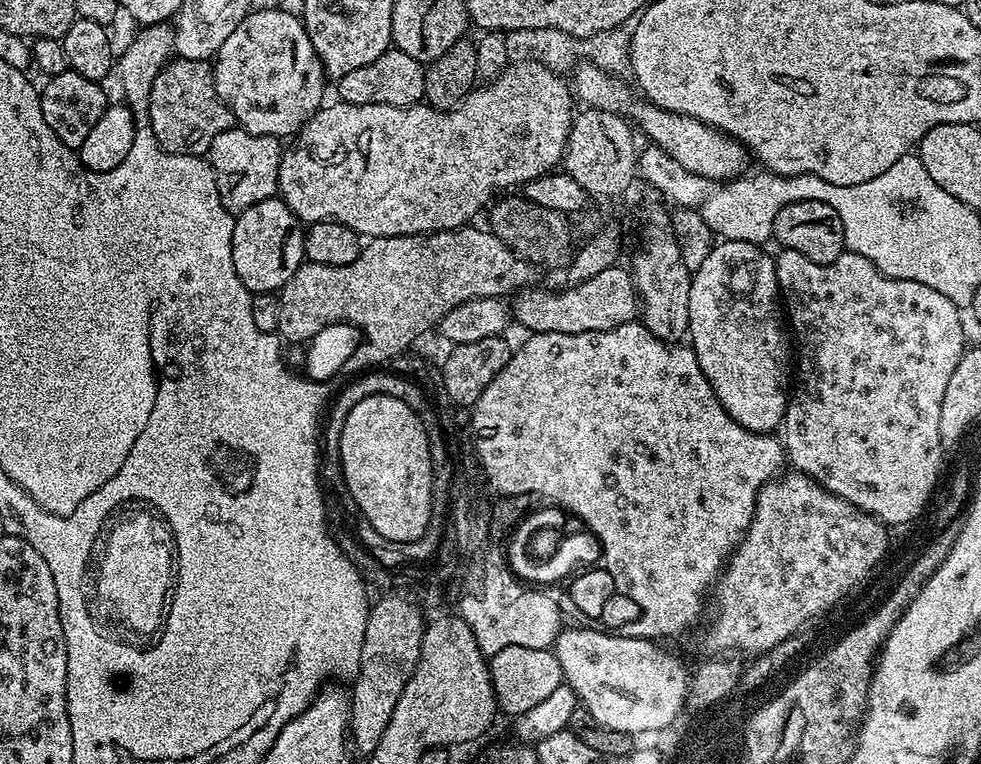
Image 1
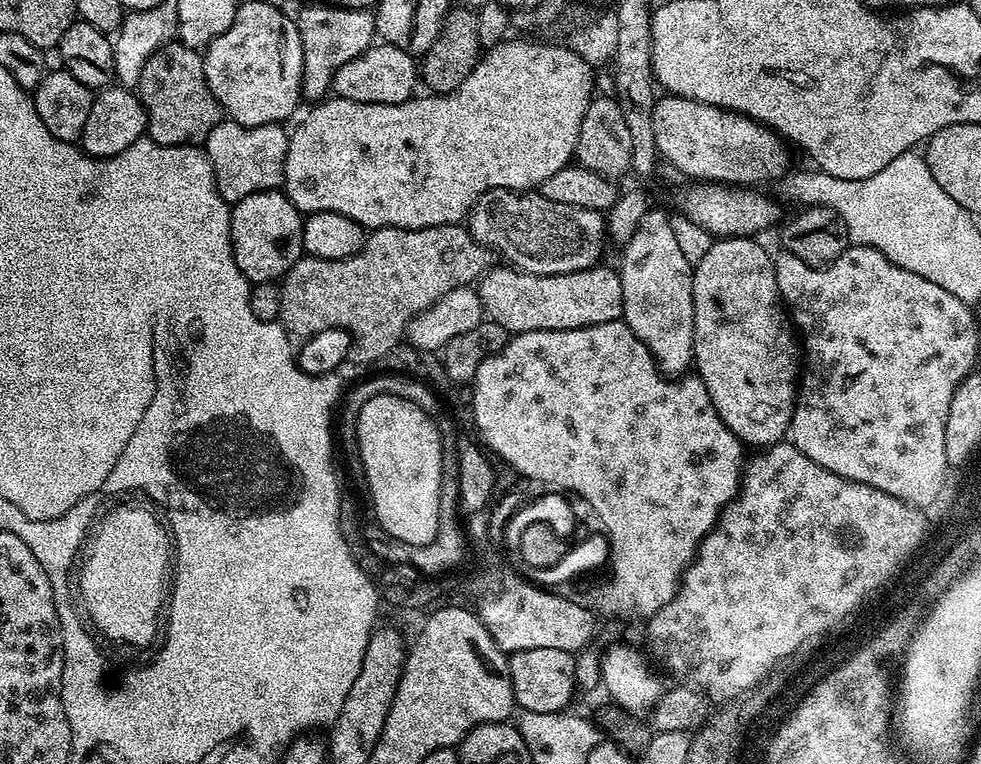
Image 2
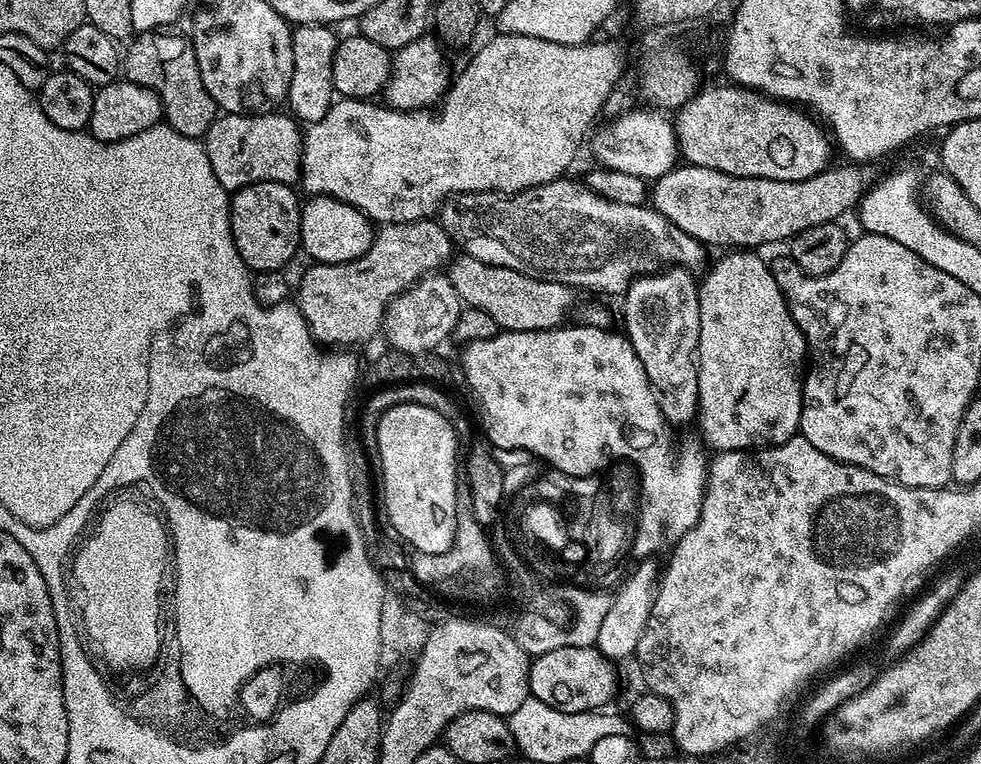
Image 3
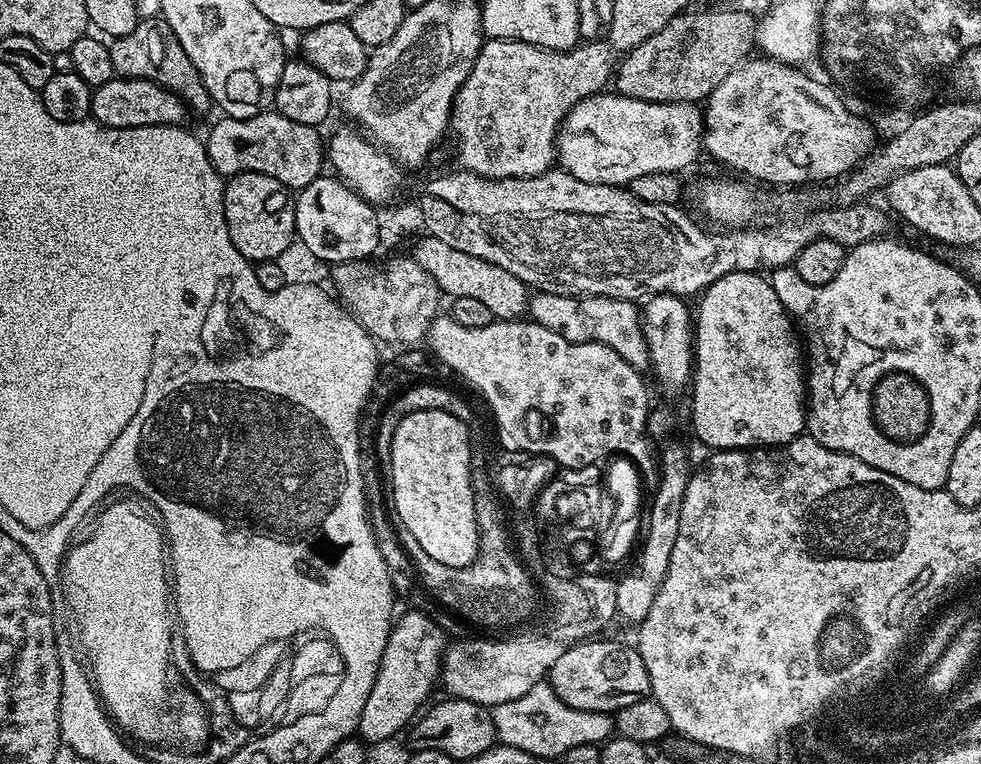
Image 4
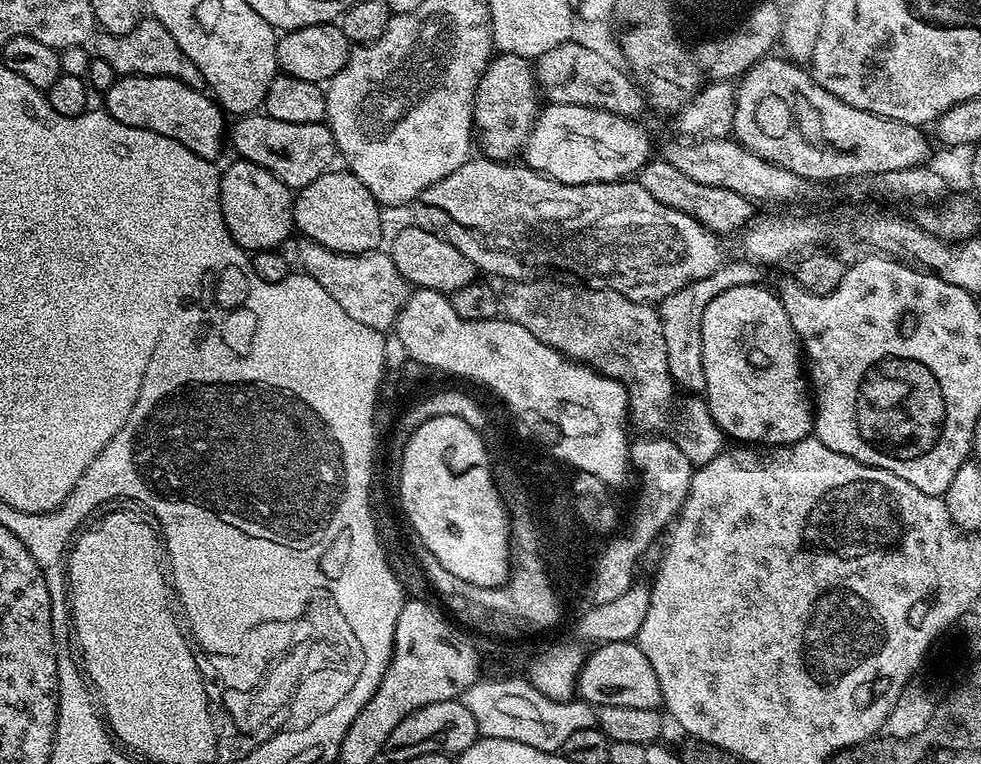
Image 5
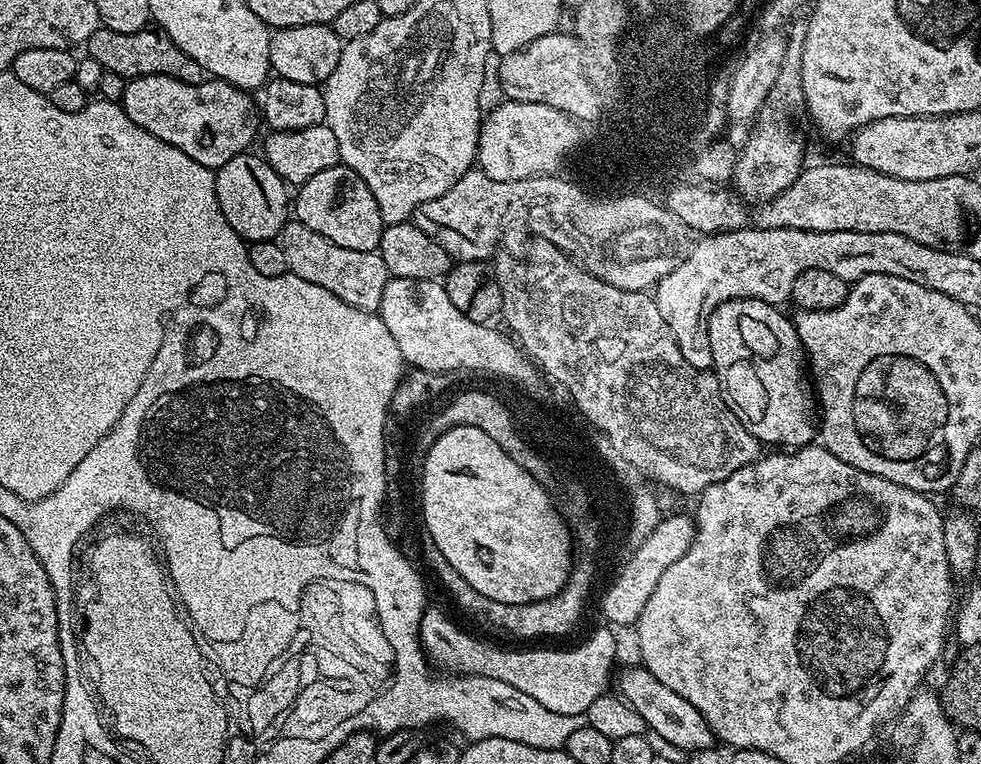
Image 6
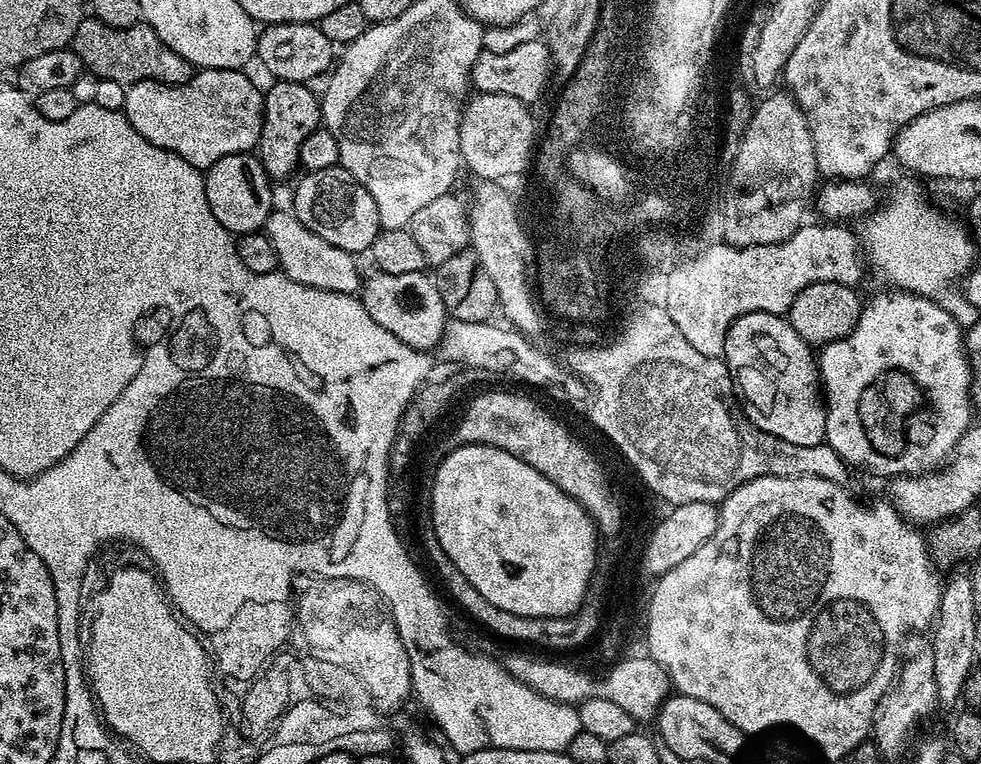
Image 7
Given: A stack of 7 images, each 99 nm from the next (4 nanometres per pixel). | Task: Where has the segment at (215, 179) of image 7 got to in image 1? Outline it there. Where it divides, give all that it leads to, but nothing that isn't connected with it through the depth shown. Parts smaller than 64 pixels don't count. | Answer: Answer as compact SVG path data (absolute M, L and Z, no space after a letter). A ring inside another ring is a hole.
M279 198L254 202L233 222L233 260L238 278L252 294L279 293L294 278L294 270L305 263L302 221Z

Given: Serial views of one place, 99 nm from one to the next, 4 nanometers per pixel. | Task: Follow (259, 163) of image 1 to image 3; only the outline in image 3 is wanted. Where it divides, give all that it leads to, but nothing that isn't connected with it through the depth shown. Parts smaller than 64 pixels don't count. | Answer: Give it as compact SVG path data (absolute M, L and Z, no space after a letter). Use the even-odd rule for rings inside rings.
M280 110L217 115L215 122L208 127L208 133L203 136L206 158L210 158L210 170L214 170L218 182L230 194L258 182L299 185L304 149L302 128L291 115L276 111Z

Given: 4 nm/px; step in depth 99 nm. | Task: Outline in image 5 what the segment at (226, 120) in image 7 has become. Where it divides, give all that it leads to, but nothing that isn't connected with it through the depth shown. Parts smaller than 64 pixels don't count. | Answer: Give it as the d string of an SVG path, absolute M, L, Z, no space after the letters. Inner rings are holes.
M122 76L103 93L102 104L103 111L109 112L118 122L126 126L134 126L142 130L154 130L154 134L162 134L166 138L174 138L174 142L182 142L186 150L194 150L202 158L210 161L217 159L216 155L220 152L220 147L226 144L226 124L224 128L224 119L226 113L215 99L207 91L197 90L178 82L174 78L165 76Z

